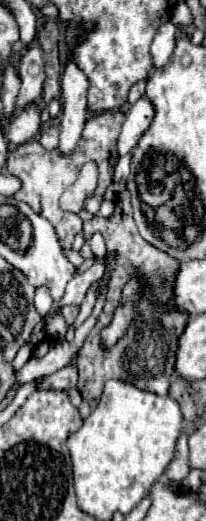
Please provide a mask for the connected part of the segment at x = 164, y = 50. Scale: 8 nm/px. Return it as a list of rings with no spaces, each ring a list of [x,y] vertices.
[[[171,21],[163,23],[157,29],[157,35],[151,43],[151,55],[153,55],[155,67],[163,67],[171,59],[173,47],[175,47],[175,33],[177,33],[177,27]]]

